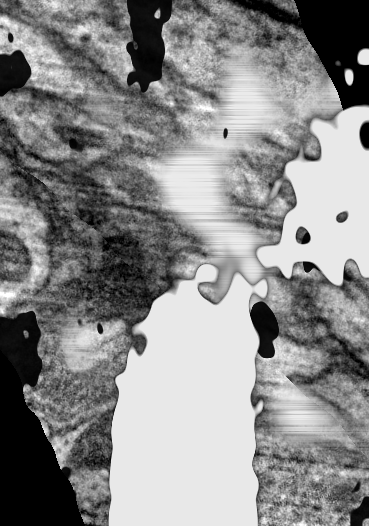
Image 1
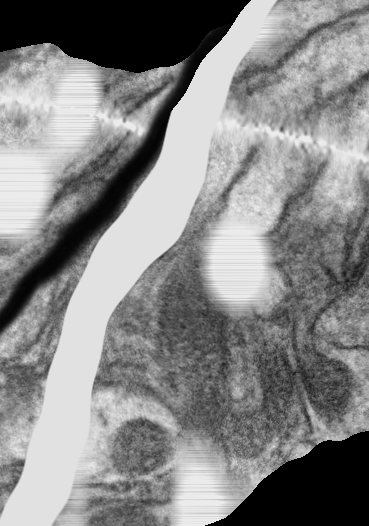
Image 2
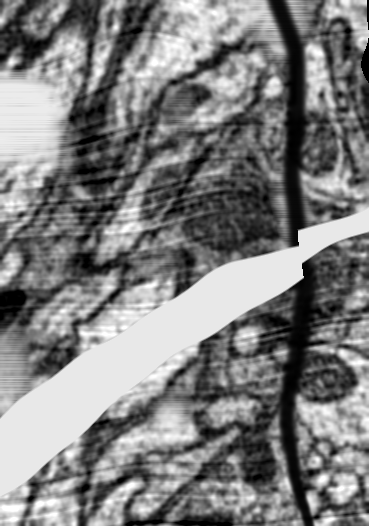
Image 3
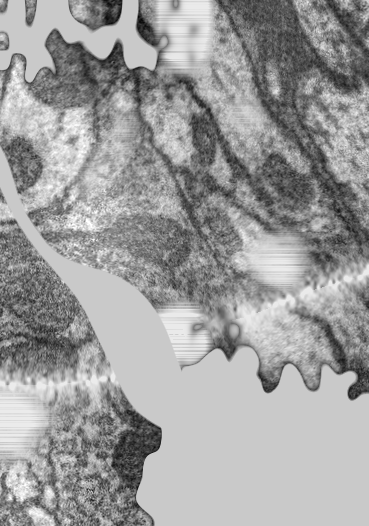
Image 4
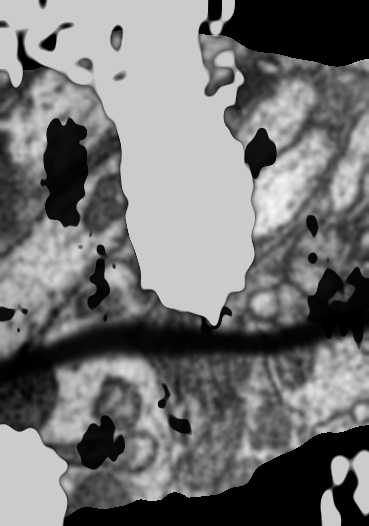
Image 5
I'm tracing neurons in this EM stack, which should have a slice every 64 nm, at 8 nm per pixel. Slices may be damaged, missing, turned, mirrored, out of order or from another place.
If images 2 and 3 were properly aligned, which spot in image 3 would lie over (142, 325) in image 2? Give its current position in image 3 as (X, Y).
(253, 171)

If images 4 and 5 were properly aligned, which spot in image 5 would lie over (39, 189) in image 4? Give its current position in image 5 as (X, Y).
(127, 369)

